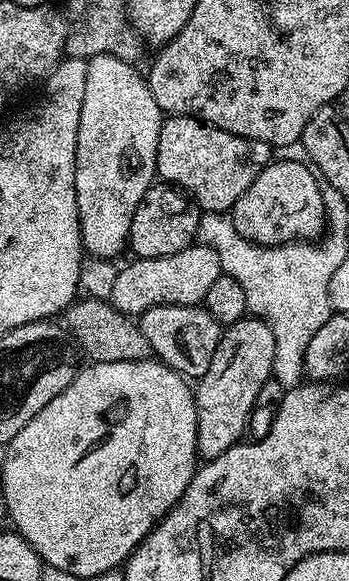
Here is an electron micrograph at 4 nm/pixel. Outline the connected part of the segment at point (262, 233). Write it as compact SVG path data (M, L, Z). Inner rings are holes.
M279 159L268 163L257 181L241 193L229 214L237 233L265 247L279 247L283 243L315 241L324 234L323 187L316 172L306 162ZM316 179L316 180L315 180ZM319 182L319 183L318 183Z

